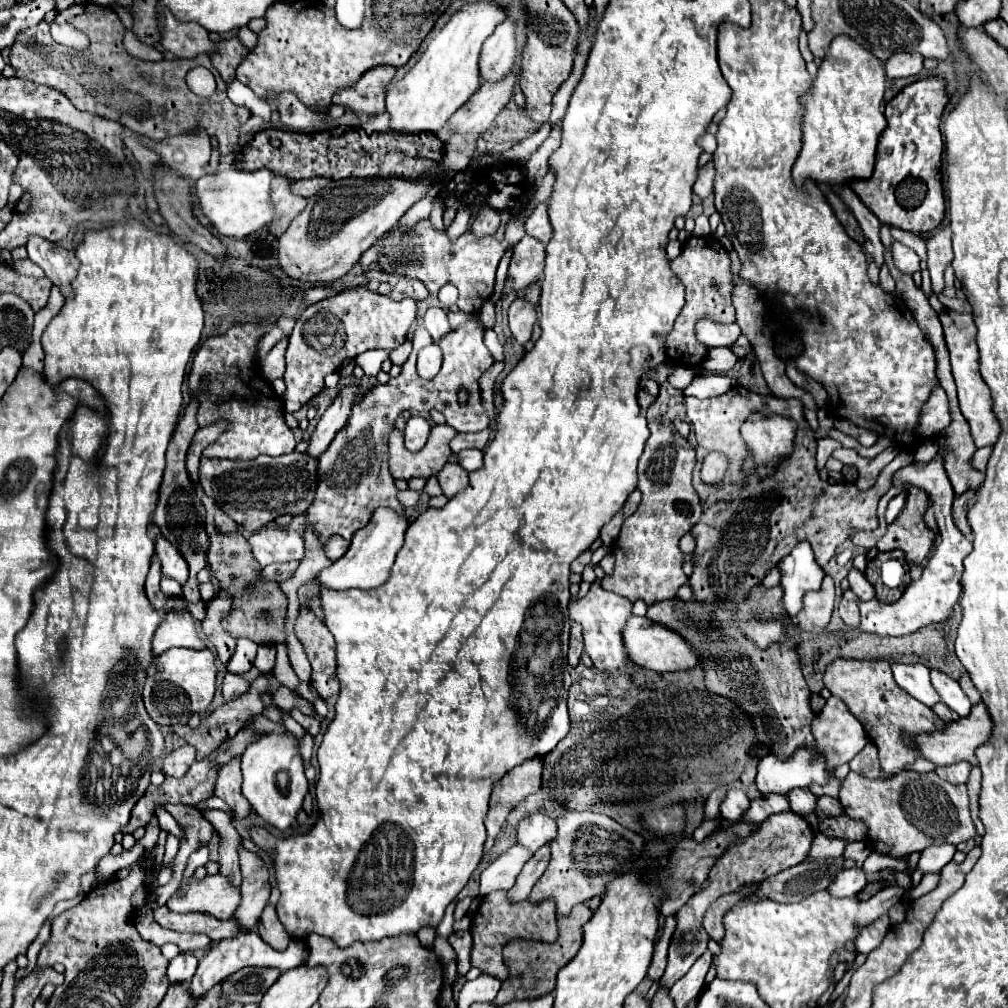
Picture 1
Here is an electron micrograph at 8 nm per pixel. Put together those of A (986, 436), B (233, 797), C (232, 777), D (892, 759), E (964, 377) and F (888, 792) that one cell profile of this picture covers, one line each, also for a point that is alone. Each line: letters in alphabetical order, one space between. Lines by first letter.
A E
B C
D
F

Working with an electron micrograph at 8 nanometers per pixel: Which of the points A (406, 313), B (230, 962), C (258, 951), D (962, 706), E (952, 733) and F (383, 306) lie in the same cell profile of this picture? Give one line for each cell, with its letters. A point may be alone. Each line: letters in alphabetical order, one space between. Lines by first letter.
A F
B C
D
E

